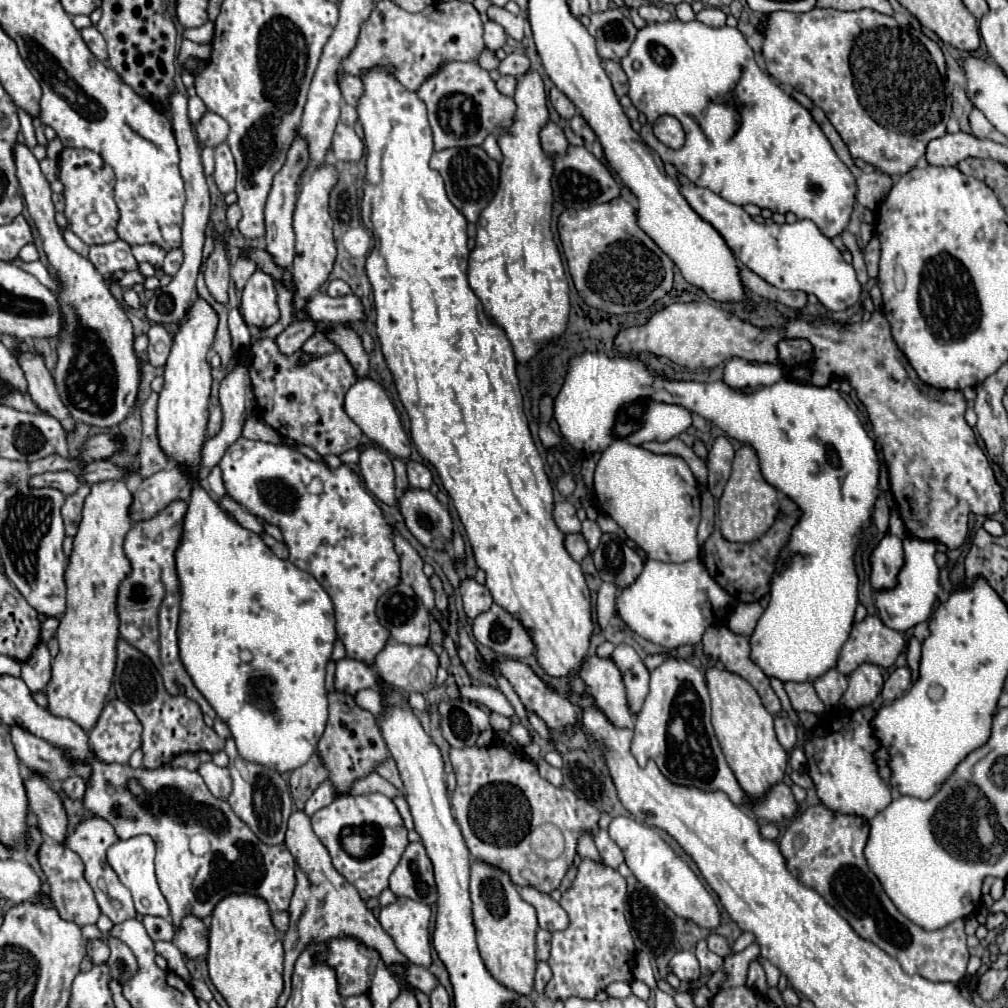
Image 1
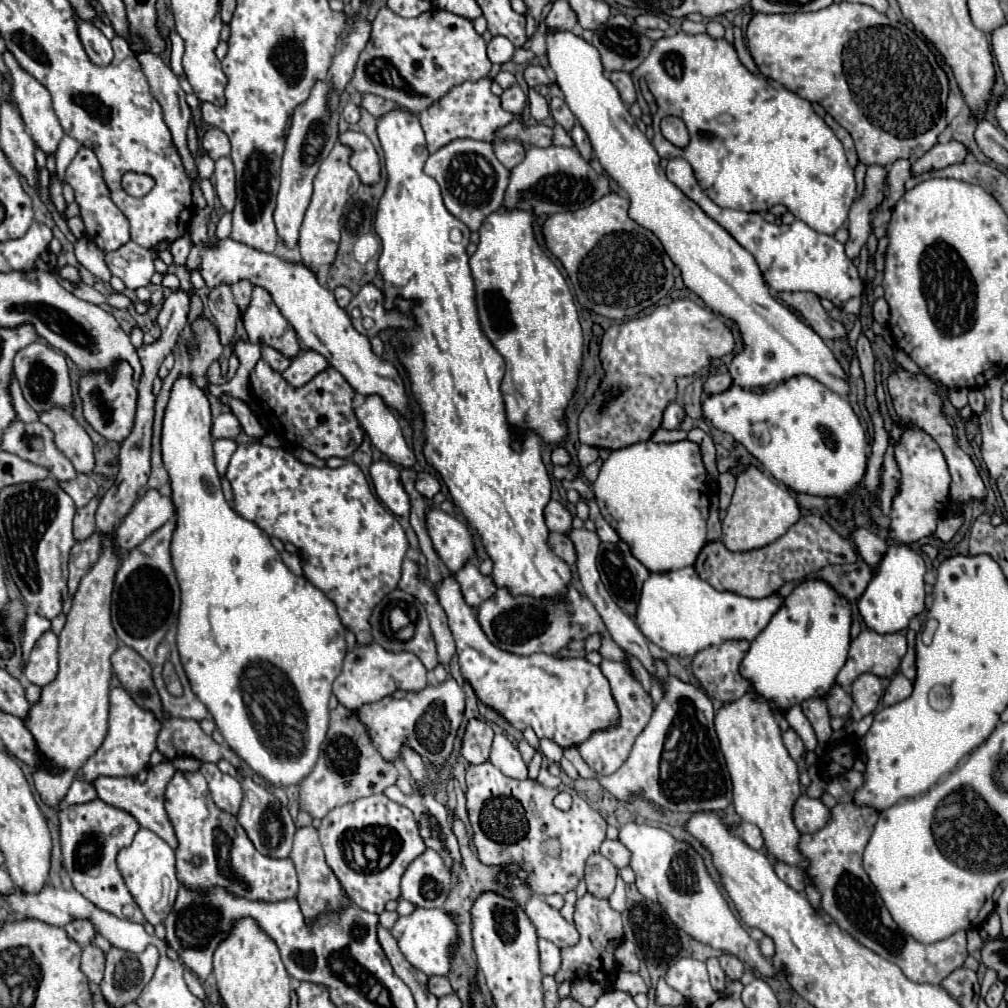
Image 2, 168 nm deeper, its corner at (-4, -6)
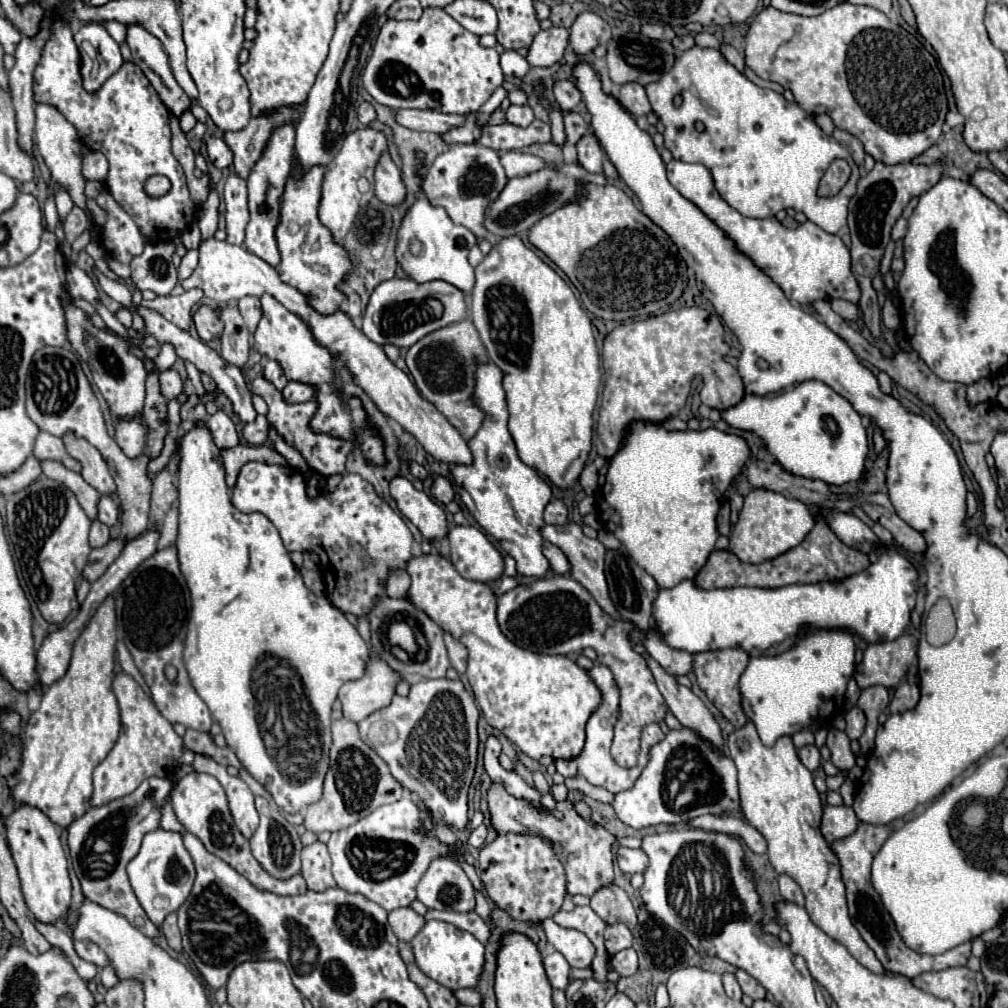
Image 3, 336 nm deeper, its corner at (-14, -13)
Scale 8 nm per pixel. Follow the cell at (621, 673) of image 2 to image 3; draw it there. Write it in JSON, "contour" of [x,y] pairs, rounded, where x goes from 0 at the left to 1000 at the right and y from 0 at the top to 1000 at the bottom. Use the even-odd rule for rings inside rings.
{"contour":[[[590,658],[584,666],[584,672],[588,674],[588,678],[594,682],[596,686],[596,699],[586,707],[584,715],[582,715],[582,733],[580,733],[580,741],[578,745],[572,749],[572,759],[574,759],[574,769],[578,769],[586,779],[592,779],[592,781],[598,781],[606,787],[616,787],[616,785],[622,785],[630,779],[632,771],[636,769],[636,765],[640,763],[642,755],[644,755],[644,743],[658,735],[658,725],[654,723],[654,719],[642,719],[638,723],[638,737],[636,737],[636,749],[634,749],[634,757],[628,761],[628,763],[618,763],[614,759],[610,759],[606,747],[604,747],[604,741],[606,741],[606,731],[608,731],[608,719],[614,711],[614,684],[606,672],[606,666],[600,662],[600,660],[594,660]]]}

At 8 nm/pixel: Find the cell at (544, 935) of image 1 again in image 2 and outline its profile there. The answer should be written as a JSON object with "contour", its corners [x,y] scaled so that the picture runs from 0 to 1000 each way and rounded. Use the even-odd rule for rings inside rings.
{"contour":[[[535,931],[535,944],[537,944],[537,964],[549,968],[557,958],[555,940],[549,935],[545,935],[541,931]]]}

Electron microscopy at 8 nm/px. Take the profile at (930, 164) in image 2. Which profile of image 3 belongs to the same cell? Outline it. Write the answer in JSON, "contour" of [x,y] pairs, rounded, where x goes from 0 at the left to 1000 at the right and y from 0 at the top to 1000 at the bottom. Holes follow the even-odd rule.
{"contour":[[[874,160],[868,162],[868,166],[858,172],[850,180],[850,191],[842,199],[842,231],[844,231],[844,269],[854,285],[854,297],[852,305],[856,309],[856,318],[866,330],[866,334],[872,334],[872,322],[874,322],[874,305],[870,301],[870,289],[866,287],[866,275],[872,271],[872,261],[876,255],[876,249],[880,241],[884,239],[884,227],[888,219],[894,215],[898,203],[906,197],[924,188],[932,176],[936,176],[938,162],[928,164],[906,164],[906,162],[892,162],[892,164],[878,164]]]}

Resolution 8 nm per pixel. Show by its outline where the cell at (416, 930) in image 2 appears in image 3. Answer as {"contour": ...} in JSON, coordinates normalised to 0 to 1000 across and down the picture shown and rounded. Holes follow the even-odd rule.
{"contour":[[[424,914],[416,928],[408,934],[416,961],[430,973],[445,979],[449,983],[461,979],[473,979],[479,957],[481,957],[481,939],[463,924],[453,922],[441,914]]]}

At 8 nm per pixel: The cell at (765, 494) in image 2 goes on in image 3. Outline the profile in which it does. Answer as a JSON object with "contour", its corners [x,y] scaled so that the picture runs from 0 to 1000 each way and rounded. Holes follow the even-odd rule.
{"contour":[[[747,485],[739,493],[733,517],[723,531],[723,547],[729,549],[737,559],[757,559],[791,543],[807,525],[807,521],[809,517],[795,497],[781,495],[767,487]]]}

